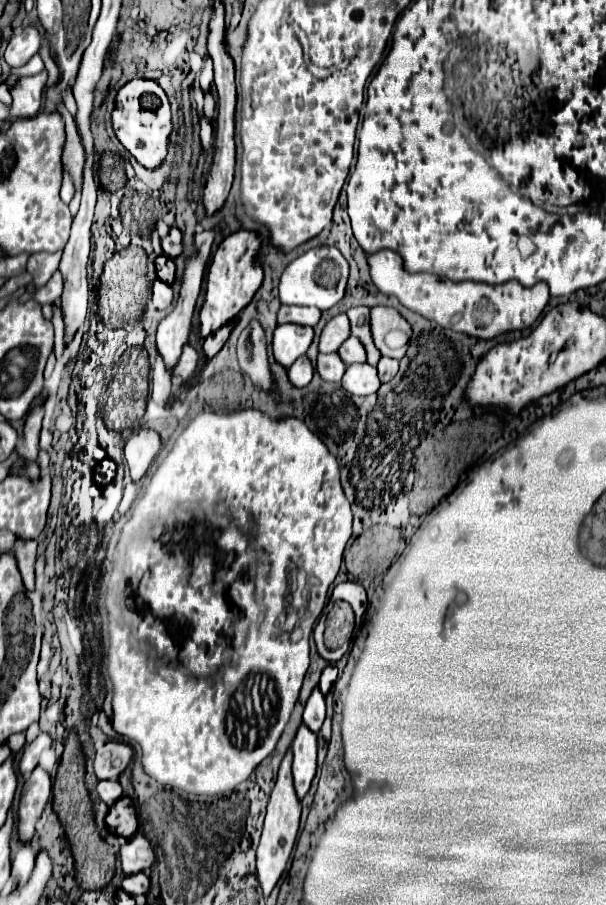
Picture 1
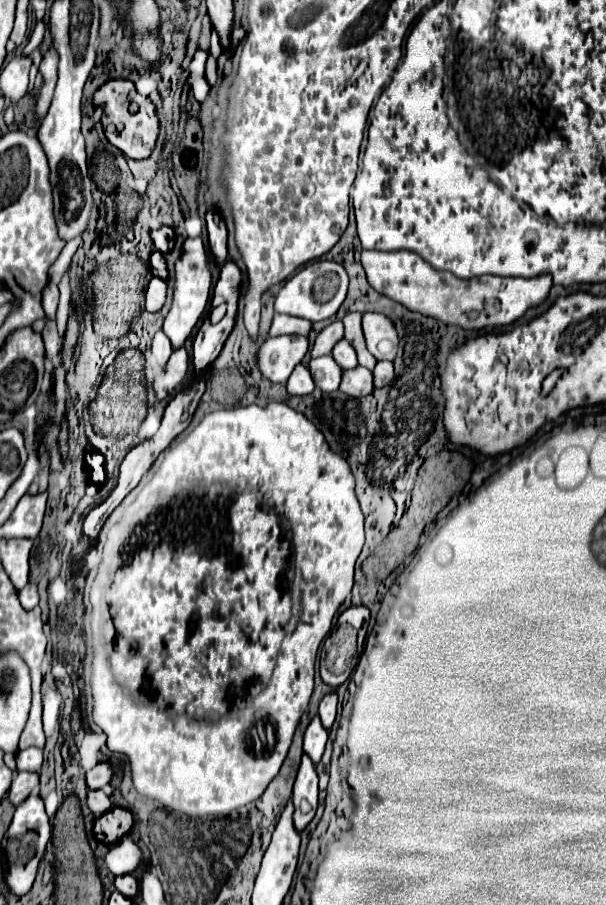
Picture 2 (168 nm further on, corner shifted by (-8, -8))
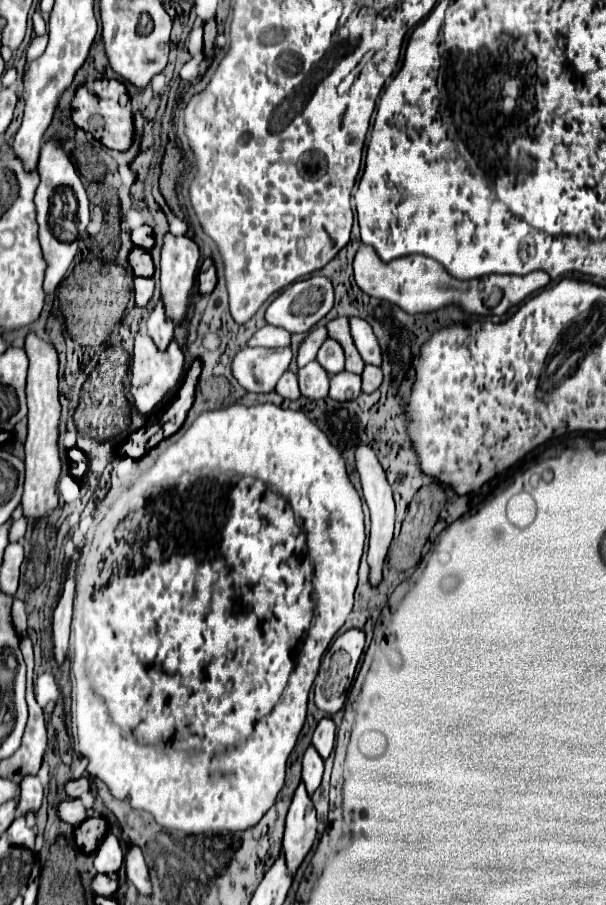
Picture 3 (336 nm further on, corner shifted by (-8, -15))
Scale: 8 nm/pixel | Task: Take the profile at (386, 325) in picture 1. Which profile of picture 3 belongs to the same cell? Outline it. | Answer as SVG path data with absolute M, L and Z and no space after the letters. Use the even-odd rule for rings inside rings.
M352 318L350 330L352 330L354 344L356 344L360 356L364 358L364 362L380 366L382 364L382 348L380 348L380 342L378 342L372 326L364 318Z

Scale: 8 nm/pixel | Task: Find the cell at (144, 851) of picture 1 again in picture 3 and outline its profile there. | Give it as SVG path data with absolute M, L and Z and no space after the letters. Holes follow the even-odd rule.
M108 834L96 852L94 868L100 874L116 874L122 868L122 864L124 864L124 848L120 846L120 840L114 834Z

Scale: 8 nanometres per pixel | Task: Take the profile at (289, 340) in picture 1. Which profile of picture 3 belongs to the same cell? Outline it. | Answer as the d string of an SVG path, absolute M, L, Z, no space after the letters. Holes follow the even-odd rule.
M242 348L232 362L232 372L246 390L272 392L292 358L290 348Z

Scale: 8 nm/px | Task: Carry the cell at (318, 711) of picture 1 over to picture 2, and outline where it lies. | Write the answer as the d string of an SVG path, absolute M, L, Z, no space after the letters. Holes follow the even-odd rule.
M314 717L312 723L308 725L306 733L304 733L304 753L312 759L314 765L320 763L326 741L328 741L328 733L326 733L326 729L322 727L320 719Z

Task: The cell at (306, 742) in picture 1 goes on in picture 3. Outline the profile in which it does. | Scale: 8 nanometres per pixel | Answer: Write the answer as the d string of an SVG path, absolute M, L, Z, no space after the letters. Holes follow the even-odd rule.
M300 782L288 810L284 844L282 844L288 860L288 870L292 874L298 870L304 856L312 848L314 838L316 838L316 810L310 794L306 792L304 782Z

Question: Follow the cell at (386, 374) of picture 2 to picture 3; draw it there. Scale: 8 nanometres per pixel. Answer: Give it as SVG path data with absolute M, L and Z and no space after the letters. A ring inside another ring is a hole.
M366 366L362 372L362 392L374 392L382 384L382 370L378 366Z

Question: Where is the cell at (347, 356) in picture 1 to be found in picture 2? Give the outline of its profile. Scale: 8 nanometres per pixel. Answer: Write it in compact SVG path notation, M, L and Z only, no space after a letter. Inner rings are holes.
M340 339L340 341L334 345L334 349L332 349L330 355L334 357L334 361L336 361L342 369L352 369L352 367L358 365L358 361L356 361L356 351L352 349L352 345L348 345L346 339Z

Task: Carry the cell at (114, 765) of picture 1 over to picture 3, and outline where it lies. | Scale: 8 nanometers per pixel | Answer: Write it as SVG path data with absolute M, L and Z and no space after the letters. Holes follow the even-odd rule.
M78 778L78 780L70 780L66 784L66 794L70 798L78 798L80 794L84 792L90 792L90 780L88 778Z

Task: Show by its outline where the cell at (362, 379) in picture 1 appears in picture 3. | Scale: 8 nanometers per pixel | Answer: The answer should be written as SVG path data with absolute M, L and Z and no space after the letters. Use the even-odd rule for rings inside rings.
M346 370L332 376L330 398L348 402L348 400L356 400L360 394L362 394L362 376L354 374L354 372L346 372Z

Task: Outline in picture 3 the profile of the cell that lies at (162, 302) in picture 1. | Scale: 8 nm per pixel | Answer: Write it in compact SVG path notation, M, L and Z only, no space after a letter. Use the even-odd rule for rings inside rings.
M134 278L134 298L136 306L144 308L154 294L154 280L152 278Z

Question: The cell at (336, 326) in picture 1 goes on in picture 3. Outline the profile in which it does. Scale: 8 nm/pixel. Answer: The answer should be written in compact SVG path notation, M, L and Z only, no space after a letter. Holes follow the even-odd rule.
M324 326L314 328L314 330L306 336L306 340L302 342L302 346L300 346L300 350L298 350L298 366L300 366L300 368L304 368L308 362L316 360L316 354L318 354L318 350L320 350L320 346L324 344L326 338L328 338L328 330L326 330Z

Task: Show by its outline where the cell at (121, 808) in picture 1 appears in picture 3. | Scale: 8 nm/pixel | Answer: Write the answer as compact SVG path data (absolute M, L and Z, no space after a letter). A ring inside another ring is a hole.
M102 816L100 818L88 818L88 820L84 820L84 824L76 826L74 840L86 854L92 854L98 850L104 836L108 834L108 830L110 830L110 824L106 818L102 818Z

